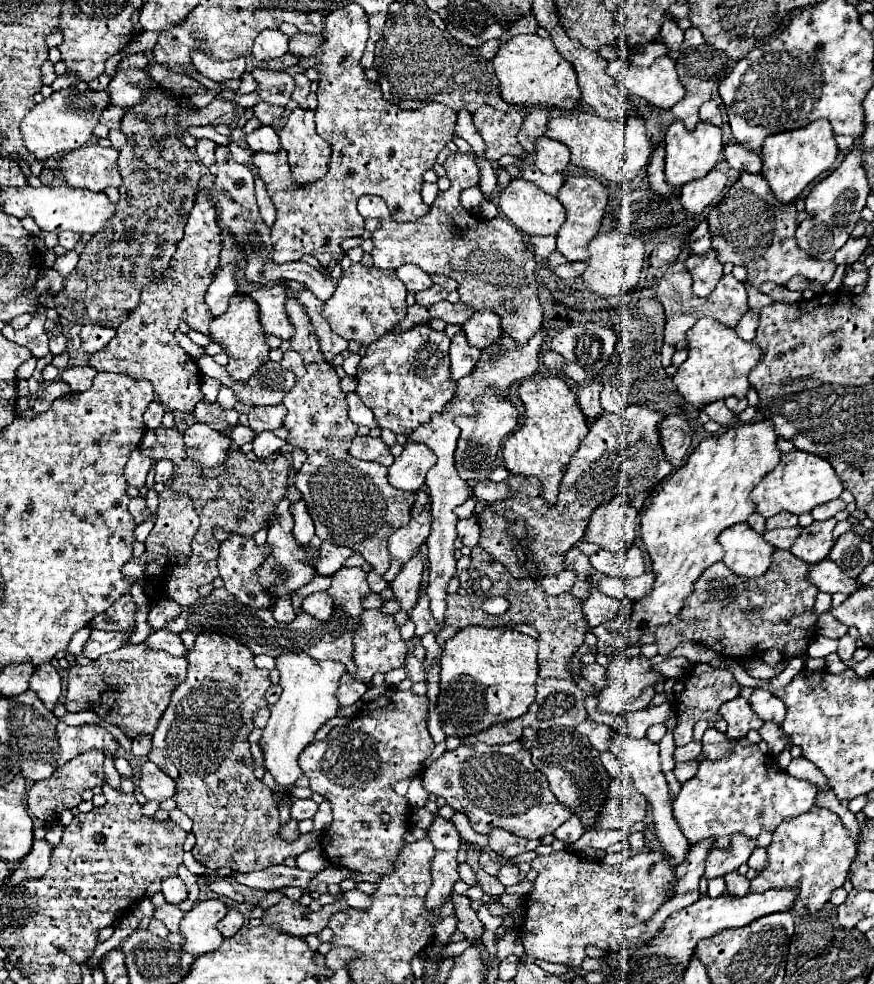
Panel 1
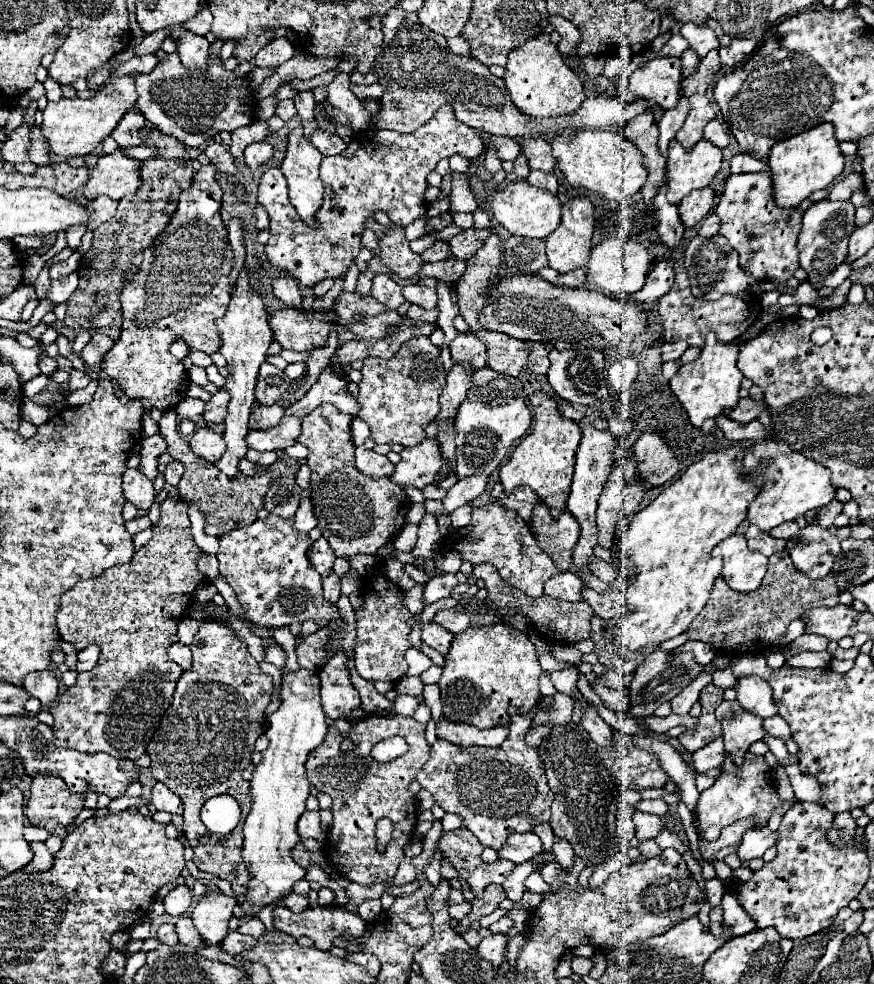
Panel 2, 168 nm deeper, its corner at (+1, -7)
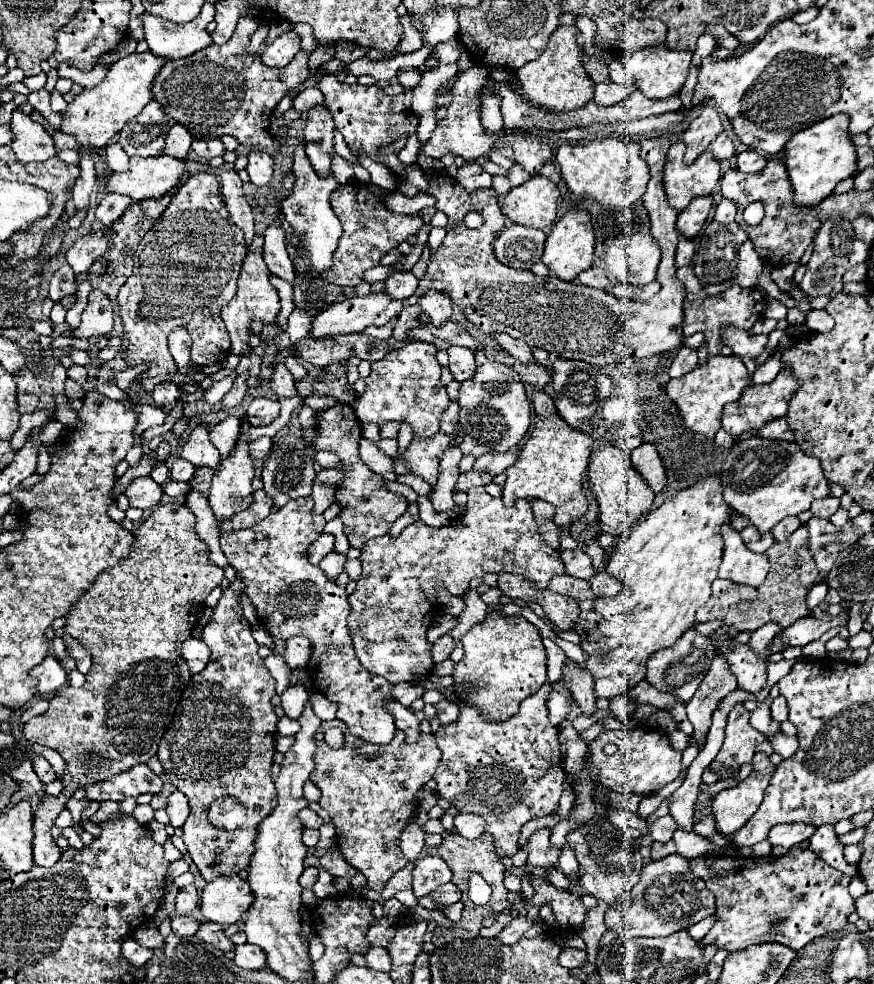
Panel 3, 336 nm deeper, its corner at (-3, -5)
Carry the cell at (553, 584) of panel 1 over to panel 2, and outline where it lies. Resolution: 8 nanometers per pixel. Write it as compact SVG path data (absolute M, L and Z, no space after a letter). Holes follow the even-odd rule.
M573 572L553 576L551 580L545 582L545 594L547 596L553 596L557 600L567 600L567 602L583 600L581 588L583 588L583 580Z

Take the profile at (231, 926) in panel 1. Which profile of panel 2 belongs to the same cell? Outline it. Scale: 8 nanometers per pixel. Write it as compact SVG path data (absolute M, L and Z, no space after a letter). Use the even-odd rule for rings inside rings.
M235 930L235 932L229 932L229 934L225 936L225 940L223 940L223 948L225 948L231 956L243 952L245 948L251 948L251 944L255 944L255 938L253 938L253 936L243 936L243 934L239 934L237 930Z

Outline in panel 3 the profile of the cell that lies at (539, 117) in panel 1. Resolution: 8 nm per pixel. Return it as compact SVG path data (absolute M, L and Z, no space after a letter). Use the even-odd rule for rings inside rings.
M513 164L511 170L509 170L509 174L507 174L507 178L509 178L511 186L521 186L529 178L529 174L519 164Z

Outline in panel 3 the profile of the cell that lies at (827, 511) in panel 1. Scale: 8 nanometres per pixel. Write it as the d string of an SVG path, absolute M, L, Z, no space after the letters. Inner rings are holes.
M827 496L827 498L823 498L823 500L815 500L815 502L811 504L813 516L825 518L825 520L827 520L837 508L839 508L839 498L831 498L831 496Z

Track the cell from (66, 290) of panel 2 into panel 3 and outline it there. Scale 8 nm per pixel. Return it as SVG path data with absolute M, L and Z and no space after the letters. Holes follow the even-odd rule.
M103 226L97 232L89 232L83 238L79 238L69 250L67 250L67 264L75 270L75 276L85 272L97 258L101 258L107 252L109 244L109 232L113 230L111 226Z

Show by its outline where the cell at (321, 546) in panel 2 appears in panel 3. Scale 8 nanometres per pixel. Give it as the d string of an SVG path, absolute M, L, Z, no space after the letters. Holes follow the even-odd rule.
M325 532L319 534L319 538L307 548L309 562L311 564L319 564L321 558L333 550L333 542L335 542L335 536L333 534L325 534Z

